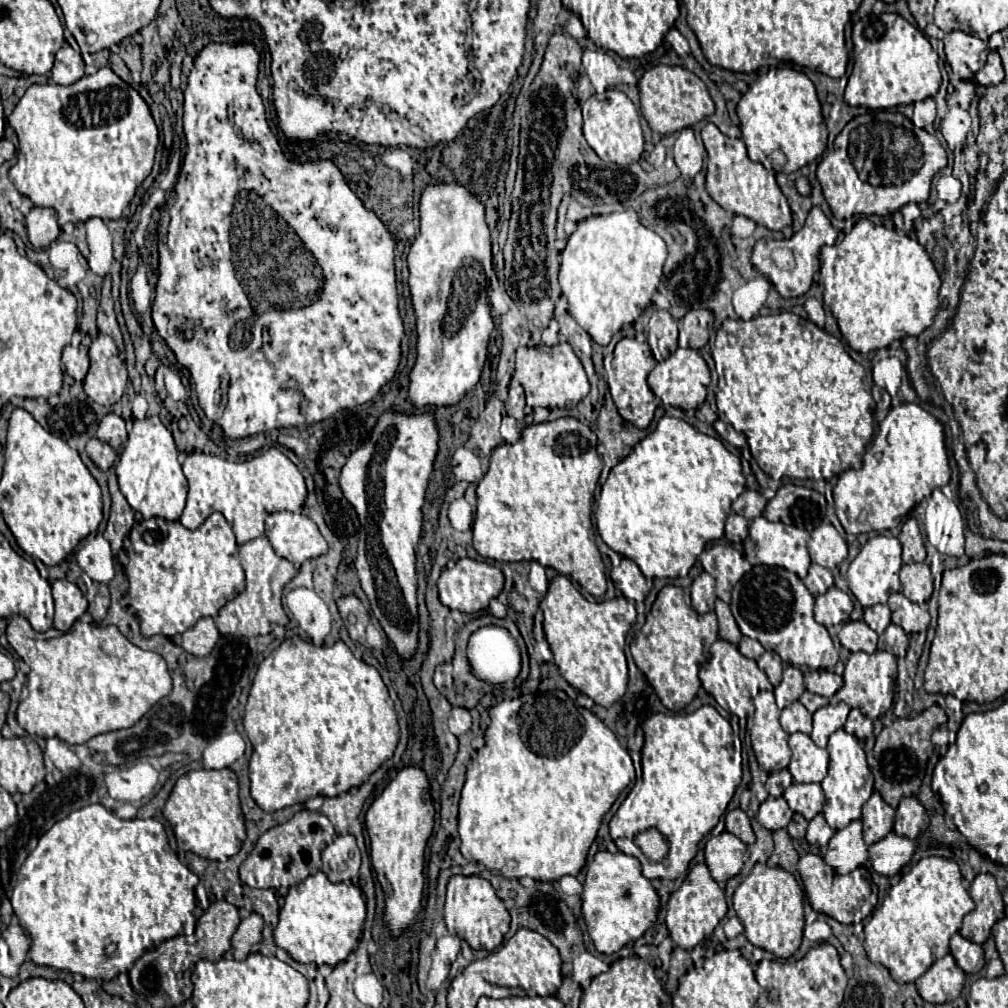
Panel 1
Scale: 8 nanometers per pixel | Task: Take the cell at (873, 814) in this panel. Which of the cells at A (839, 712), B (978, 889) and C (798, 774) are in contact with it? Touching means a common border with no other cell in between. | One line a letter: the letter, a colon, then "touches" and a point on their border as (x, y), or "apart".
A: apart
B: apart
C: apart

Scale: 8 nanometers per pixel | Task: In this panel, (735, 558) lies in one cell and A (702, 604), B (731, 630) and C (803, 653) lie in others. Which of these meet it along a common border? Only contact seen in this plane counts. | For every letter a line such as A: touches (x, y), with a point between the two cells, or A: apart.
A: touches (714, 581)
B: touches (722, 600)
C: touches (738, 581)

